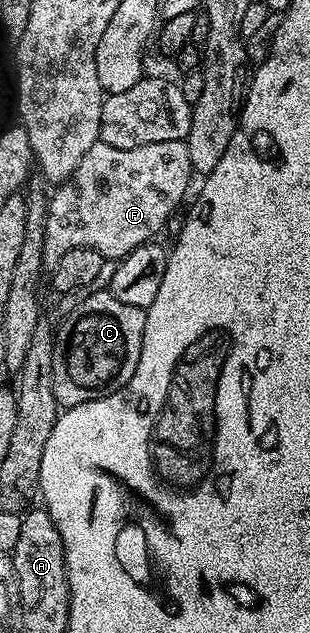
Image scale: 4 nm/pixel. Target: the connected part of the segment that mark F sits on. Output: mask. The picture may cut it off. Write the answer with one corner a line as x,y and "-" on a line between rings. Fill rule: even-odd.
185,139
159,141
132,149
116,149
101,141
94,143
92,149
80,157
80,165
76,165
66,182
57,184
55,191
58,192
49,196
44,225
43,268
53,269
68,249
96,249
103,260
117,261
132,253
132,249
151,242
157,236
154,234
169,221
170,214
181,205
190,187
190,178
192,172

